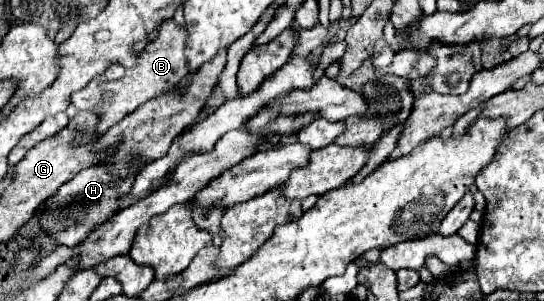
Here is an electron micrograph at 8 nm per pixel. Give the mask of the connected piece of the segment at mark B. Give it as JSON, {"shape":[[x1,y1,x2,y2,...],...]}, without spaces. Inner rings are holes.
{"shape":[[167,18,157,34,157,40,153,40,149,46,145,46,145,50,141,52,139,64,133,68,123,68,121,64,113,64,109,70,105,70,101,76,93,78,85,88,77,90,77,94,71,96,71,104,77,110,89,110,93,106,97,106,97,98,101,98,101,90,109,90,113,94,113,98,101,106,101,134,113,126,115,122,119,122,125,114,133,112,137,106,141,106,141,102,155,98,157,94,163,94,165,90,177,86,181,82,183,76,187,76,187,58,185,58,185,48,187,48,187,30,181,28,173,18]]}

